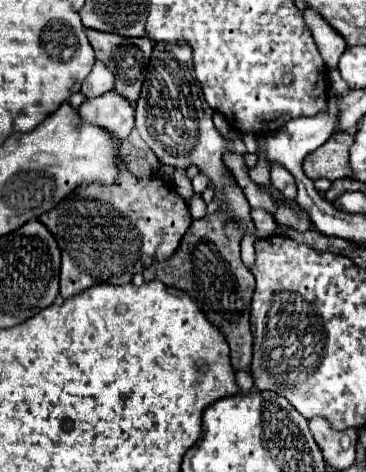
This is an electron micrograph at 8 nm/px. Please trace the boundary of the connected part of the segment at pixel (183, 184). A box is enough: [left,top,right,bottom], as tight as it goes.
[174,168,194,202]

